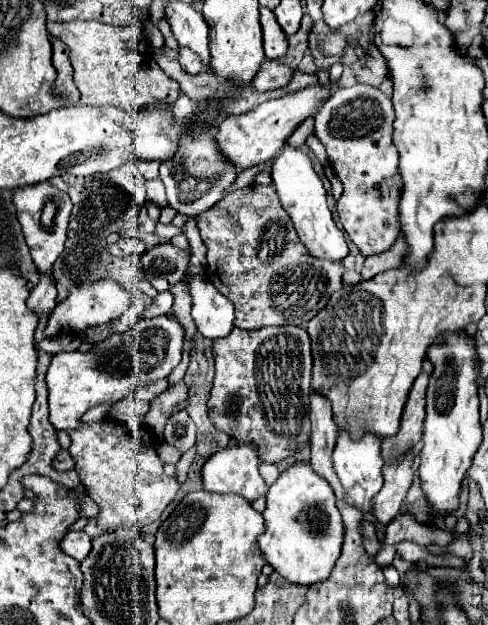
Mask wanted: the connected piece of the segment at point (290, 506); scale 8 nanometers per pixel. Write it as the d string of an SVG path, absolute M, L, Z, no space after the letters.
M297 461L285 469L279 479L267 491L267 507L263 511L265 533L259 537L259 547L265 561L287 581L299 585L313 585L315 581L325 581L341 553L343 543L343 521L335 505L335 493L331 485L311 467L309 461Z

